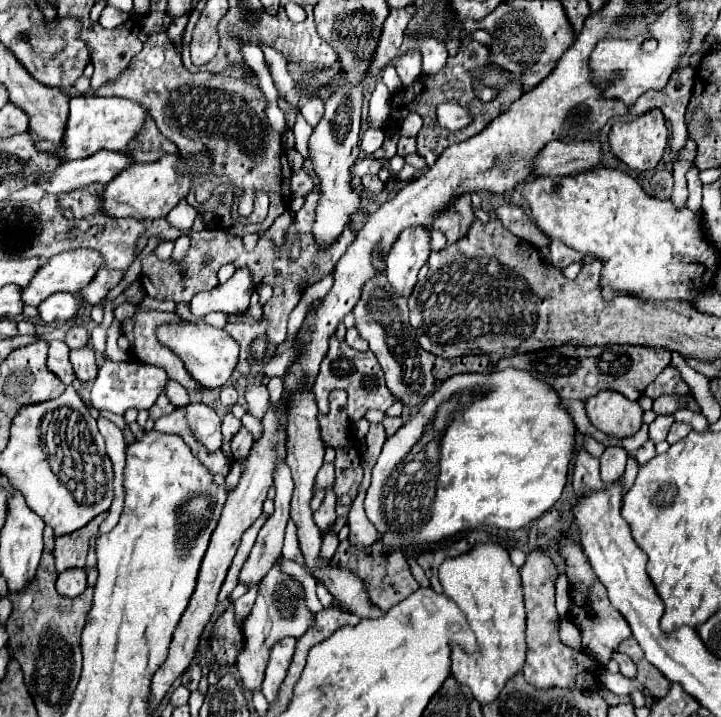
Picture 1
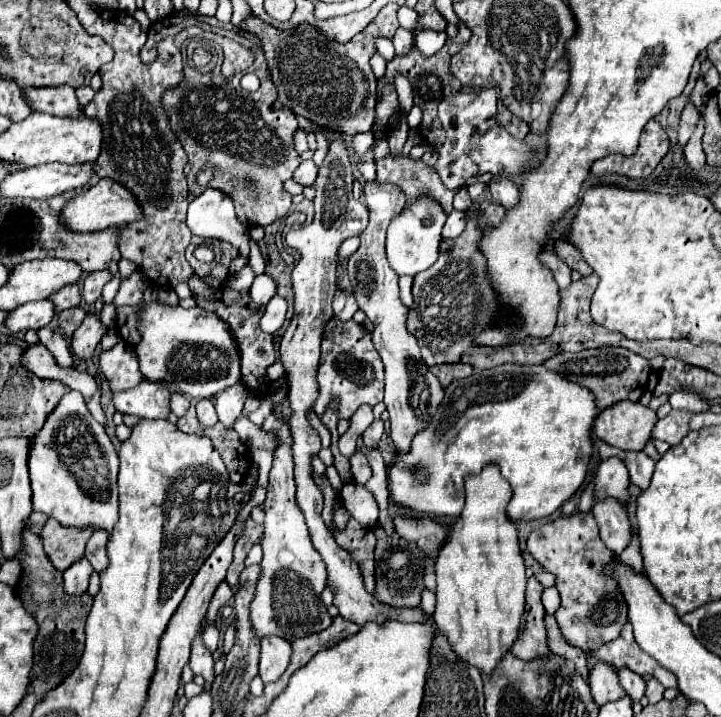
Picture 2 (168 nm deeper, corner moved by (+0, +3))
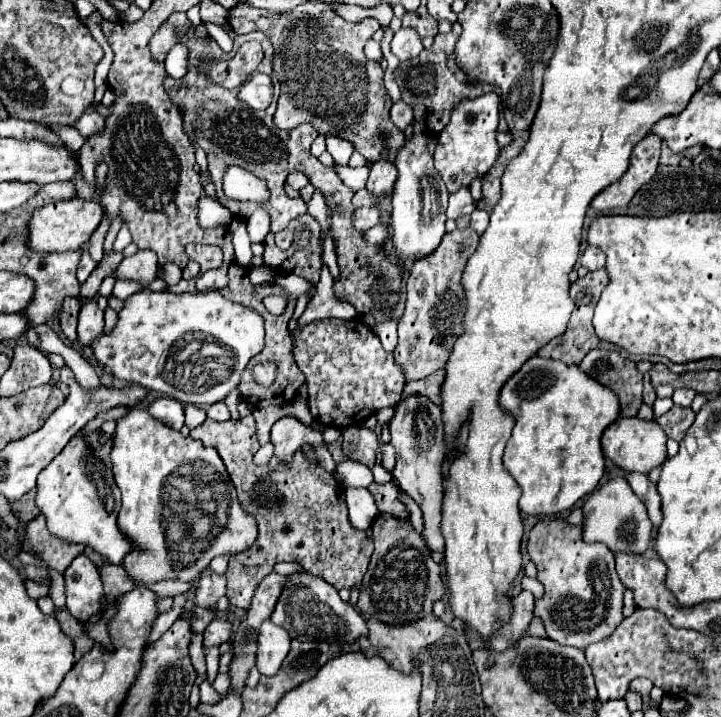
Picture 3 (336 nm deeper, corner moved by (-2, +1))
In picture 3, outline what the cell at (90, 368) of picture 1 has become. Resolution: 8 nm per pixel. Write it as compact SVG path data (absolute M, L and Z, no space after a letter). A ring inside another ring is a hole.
M84 303L78 319L78 343L82 347L90 347L98 335L104 331L104 313L96 303Z

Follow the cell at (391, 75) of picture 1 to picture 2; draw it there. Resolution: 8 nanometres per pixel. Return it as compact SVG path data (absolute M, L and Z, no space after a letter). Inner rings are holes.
M378 37L374 43L376 43L376 49L380 49L378 53L380 53L386 61L392 61L392 59L394 59L394 45L392 45L392 41L390 41L388 37Z

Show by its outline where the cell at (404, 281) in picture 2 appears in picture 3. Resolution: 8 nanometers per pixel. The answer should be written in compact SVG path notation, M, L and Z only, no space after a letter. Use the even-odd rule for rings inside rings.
M389 317L382 323L376 323L373 331L379 337L384 350L393 352L398 342L397 321Z

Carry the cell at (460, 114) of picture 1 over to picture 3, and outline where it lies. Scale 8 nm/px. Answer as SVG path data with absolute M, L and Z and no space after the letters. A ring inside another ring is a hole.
M484 93L476 99L462 99L450 113L450 123L438 135L434 151L434 165L442 175L448 193L456 193L460 187L468 187L476 177L484 177L500 155L496 141L496 129L500 121L500 99L496 93Z

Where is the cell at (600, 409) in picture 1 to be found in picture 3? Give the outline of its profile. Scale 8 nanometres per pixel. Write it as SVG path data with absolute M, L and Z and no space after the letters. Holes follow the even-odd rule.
M618 417L610 429L602 435L602 451L604 455L614 461L614 465L626 471L640 471L648 473L652 467L666 461L666 433L658 427L656 419L640 419L640 417Z

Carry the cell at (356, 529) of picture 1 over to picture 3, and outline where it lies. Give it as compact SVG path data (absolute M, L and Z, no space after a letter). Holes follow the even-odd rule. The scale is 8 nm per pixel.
M346 459L346 461L342 461L340 465L337 465L334 477L344 489L368 487L374 481L370 467L358 463L354 459Z

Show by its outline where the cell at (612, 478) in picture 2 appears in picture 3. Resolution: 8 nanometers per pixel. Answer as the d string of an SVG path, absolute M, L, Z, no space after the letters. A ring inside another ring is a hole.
M624 477L612 479L598 487L588 501L582 505L584 509L584 541L602 541L612 551L630 551L644 553L652 539L652 523L648 519L644 503L634 495L632 487Z

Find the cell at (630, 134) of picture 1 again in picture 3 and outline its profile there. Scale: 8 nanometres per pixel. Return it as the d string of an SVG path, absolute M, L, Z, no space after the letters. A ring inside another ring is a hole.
M648 133L646 139L642 139L634 147L628 171L616 183L606 187L606 191L600 191L592 199L592 207L602 213L610 207L626 205L634 197L634 193L654 177L660 159L660 147L662 139L654 139L654 135Z

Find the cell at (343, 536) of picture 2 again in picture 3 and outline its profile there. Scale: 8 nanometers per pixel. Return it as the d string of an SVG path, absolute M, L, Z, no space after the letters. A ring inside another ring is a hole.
M252 414L242 417L240 421L230 419L224 423L206 419L202 425L190 429L190 437L218 449L230 479L238 489L242 509L258 523L258 539L254 545L230 557L226 571L226 597L230 605L246 609L252 601L256 585L278 561L298 561L306 567L306 571L326 579L336 589L360 587L374 543L368 531L358 531L350 525L344 489L336 483L332 473L324 471L320 465L308 463L300 451L296 451L290 465L278 465L274 471L268 467L256 467L252 457L260 445Z

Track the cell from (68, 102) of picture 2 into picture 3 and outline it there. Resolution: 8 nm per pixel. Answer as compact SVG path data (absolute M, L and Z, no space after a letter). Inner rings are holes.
M86 109L80 117L78 117L78 123L74 123L74 127L78 129L78 133L82 137L90 137L94 133L98 133L102 127L104 127L104 117L92 109Z

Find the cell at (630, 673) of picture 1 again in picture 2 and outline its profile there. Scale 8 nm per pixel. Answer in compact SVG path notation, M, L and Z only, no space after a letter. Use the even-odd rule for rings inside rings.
M620 669L618 673L618 679L620 679L620 685L622 689L626 691L626 695L632 699L632 701L640 701L644 697L644 691L646 691L646 683L640 675L632 673L630 669Z

